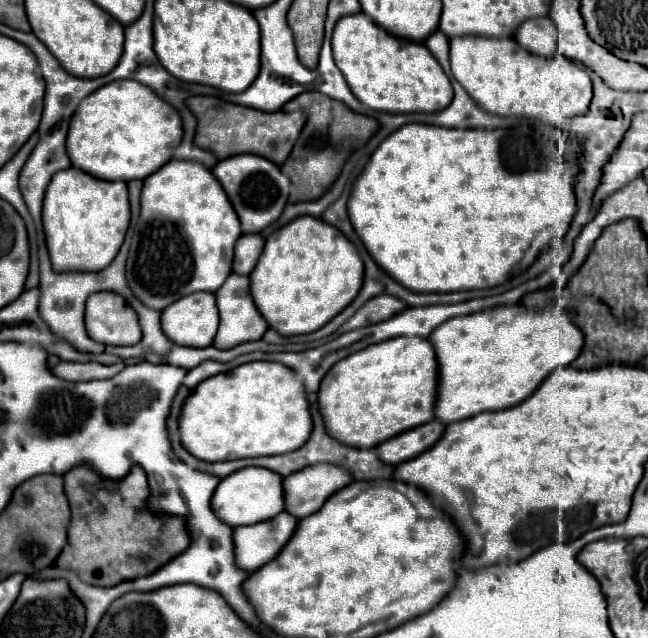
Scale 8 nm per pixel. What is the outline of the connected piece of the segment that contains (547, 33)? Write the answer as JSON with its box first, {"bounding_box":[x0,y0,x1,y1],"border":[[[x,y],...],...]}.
{"bounding_box":[515,17,557,57],"border":[[[549,17],[529,19],[517,29],[515,41],[533,55],[553,57],[557,53],[557,27]]]}

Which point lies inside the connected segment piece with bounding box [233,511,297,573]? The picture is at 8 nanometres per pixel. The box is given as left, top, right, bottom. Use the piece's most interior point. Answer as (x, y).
(254, 545)

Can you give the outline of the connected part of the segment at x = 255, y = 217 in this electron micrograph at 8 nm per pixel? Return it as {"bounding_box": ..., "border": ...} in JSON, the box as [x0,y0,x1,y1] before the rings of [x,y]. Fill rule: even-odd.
{"bounding_box":[213,155,289,233],"border":[[[235,155],[219,161],[213,169],[213,175],[225,189],[239,221],[243,233],[259,233],[267,225],[279,219],[283,207],[287,205],[289,195],[289,179],[281,173],[281,169],[265,157],[259,155]]]}

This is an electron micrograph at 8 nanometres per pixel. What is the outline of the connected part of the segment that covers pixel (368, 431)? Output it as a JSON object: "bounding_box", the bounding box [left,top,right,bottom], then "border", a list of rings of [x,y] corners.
{"bounding_box":[317,337,437,449],"border":[[[393,337],[393,341],[369,345],[333,365],[321,381],[317,399],[329,437],[349,447],[371,449],[403,431],[429,423],[435,393],[437,361],[431,343],[421,337]]]}

